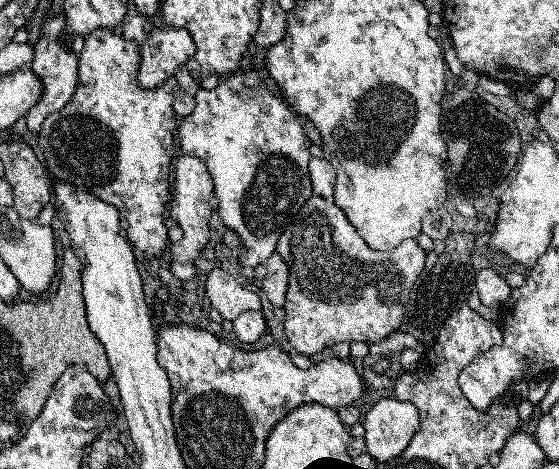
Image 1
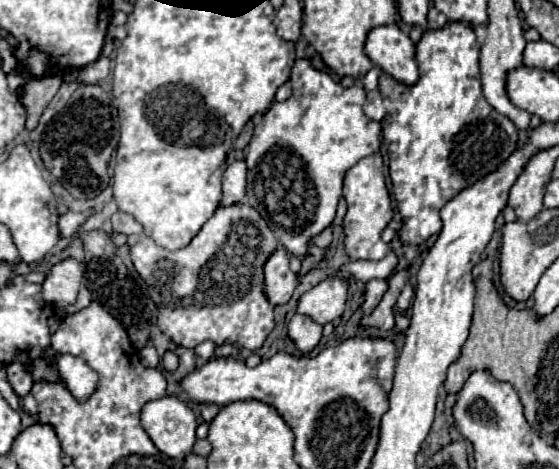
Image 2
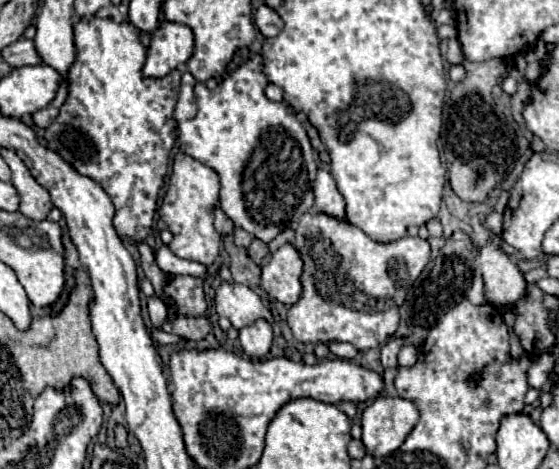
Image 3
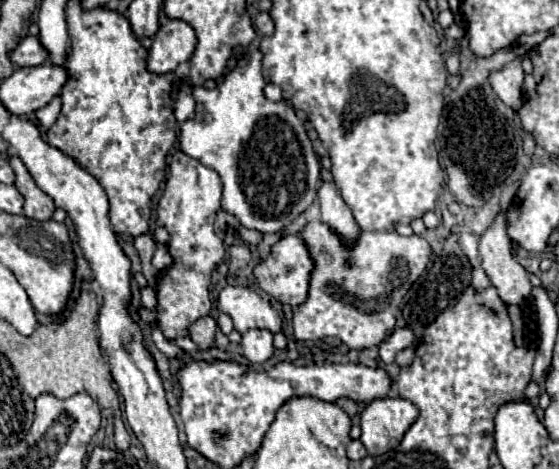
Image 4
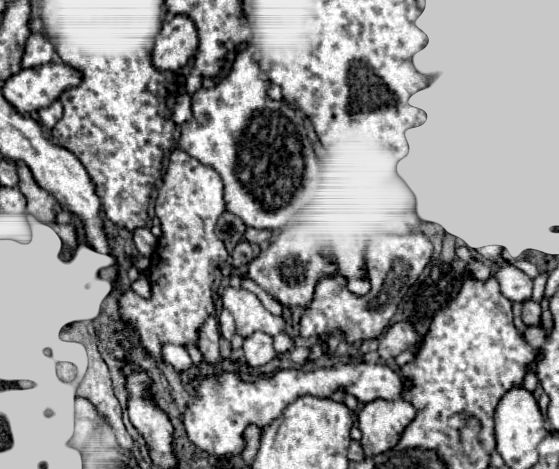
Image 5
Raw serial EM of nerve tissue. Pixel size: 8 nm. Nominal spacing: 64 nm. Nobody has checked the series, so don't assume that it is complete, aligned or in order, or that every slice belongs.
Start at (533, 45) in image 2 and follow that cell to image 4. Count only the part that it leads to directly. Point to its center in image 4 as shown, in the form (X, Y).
(30, 53)

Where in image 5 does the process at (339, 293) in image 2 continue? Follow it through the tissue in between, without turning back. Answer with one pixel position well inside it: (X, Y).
(251, 316)

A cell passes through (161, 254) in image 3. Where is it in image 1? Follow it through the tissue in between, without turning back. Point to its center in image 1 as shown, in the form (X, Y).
(184, 272)

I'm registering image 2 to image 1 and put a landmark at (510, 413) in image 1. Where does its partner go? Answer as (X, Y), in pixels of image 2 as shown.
(48, 413)

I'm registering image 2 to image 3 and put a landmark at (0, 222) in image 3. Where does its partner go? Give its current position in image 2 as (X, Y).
(558, 222)

